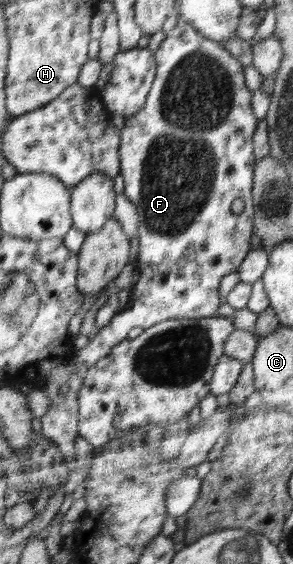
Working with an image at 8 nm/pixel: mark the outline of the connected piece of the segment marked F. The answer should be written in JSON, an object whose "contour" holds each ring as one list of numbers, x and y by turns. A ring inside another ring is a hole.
{"contour":[[179,20,175,28,170,30,166,39,162,41,155,52,156,73,150,91,146,97,144,105,130,118,125,118,124,128,120,130,120,175,124,177,124,195,134,202,134,207,138,211,138,229,139,251,136,264,139,266,140,277,138,281,129,290,131,295,131,305,127,310,116,314,112,321,97,331,97,334,91,338,88,344,76,350,76,353,70,357,68,368,74,368,72,372,78,372,85,375,100,358,105,358,107,353,123,339,127,338,128,331,133,327,142,327,144,330,166,320,176,320,178,318,187,318,190,320,204,317,218,316,218,307,222,303,218,287,220,281,225,275,236,272,246,254,250,251,250,239,253,234,253,177,254,164,256,159,253,154,253,135,258,123,257,117,254,117,251,107,252,92,245,84,245,73,242,64,236,57,233,57,224,47,216,44,214,41,201,35,194,26],[236,199,245,201,244,210,239,215,232,212,232,203]]}

